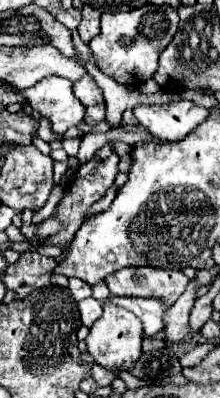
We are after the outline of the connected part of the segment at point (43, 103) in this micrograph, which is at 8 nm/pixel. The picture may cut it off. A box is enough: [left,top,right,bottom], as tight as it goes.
[22,76,84,134]

